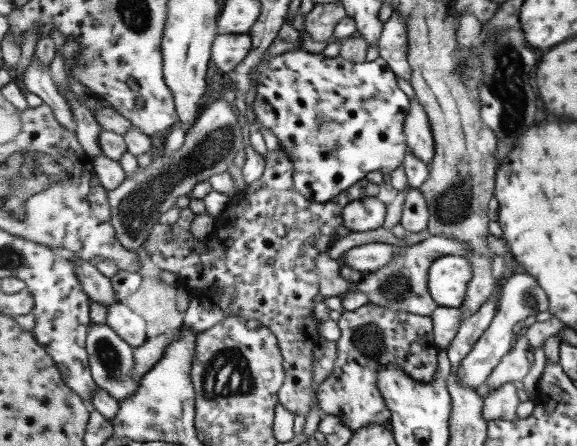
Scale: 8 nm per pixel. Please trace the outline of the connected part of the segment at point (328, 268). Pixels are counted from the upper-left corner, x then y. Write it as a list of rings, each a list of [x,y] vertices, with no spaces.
[[[320,255],[315,258],[315,268],[319,274],[319,293],[324,297],[337,296],[351,287],[356,287],[357,282],[352,282],[341,277],[339,269],[341,264],[338,259],[330,258],[329,255]]]

